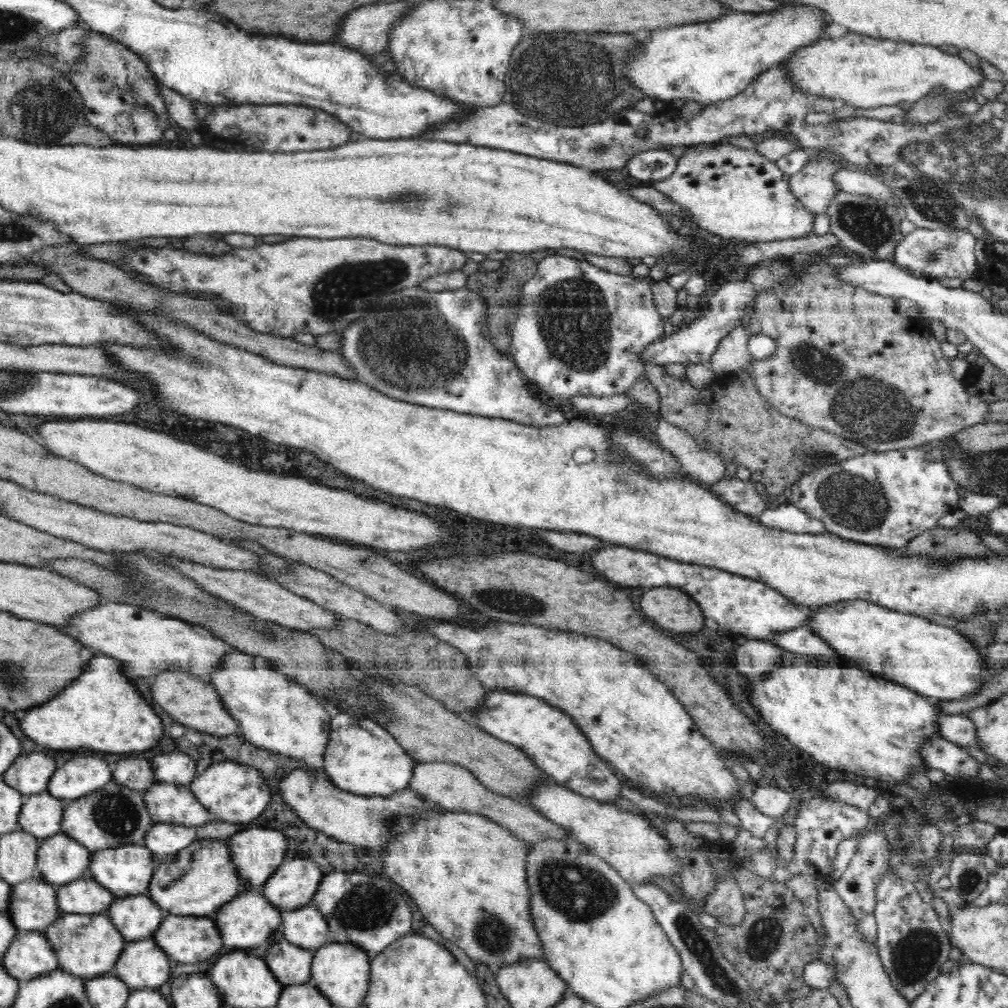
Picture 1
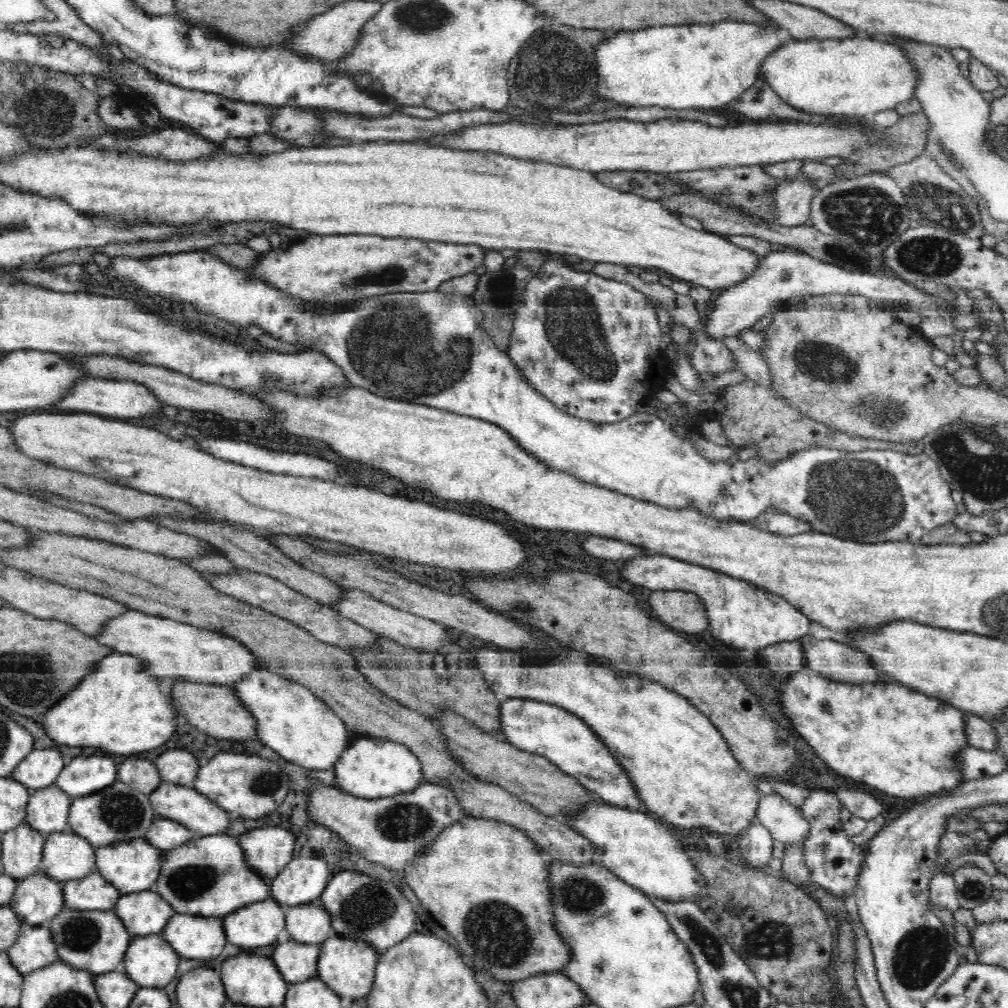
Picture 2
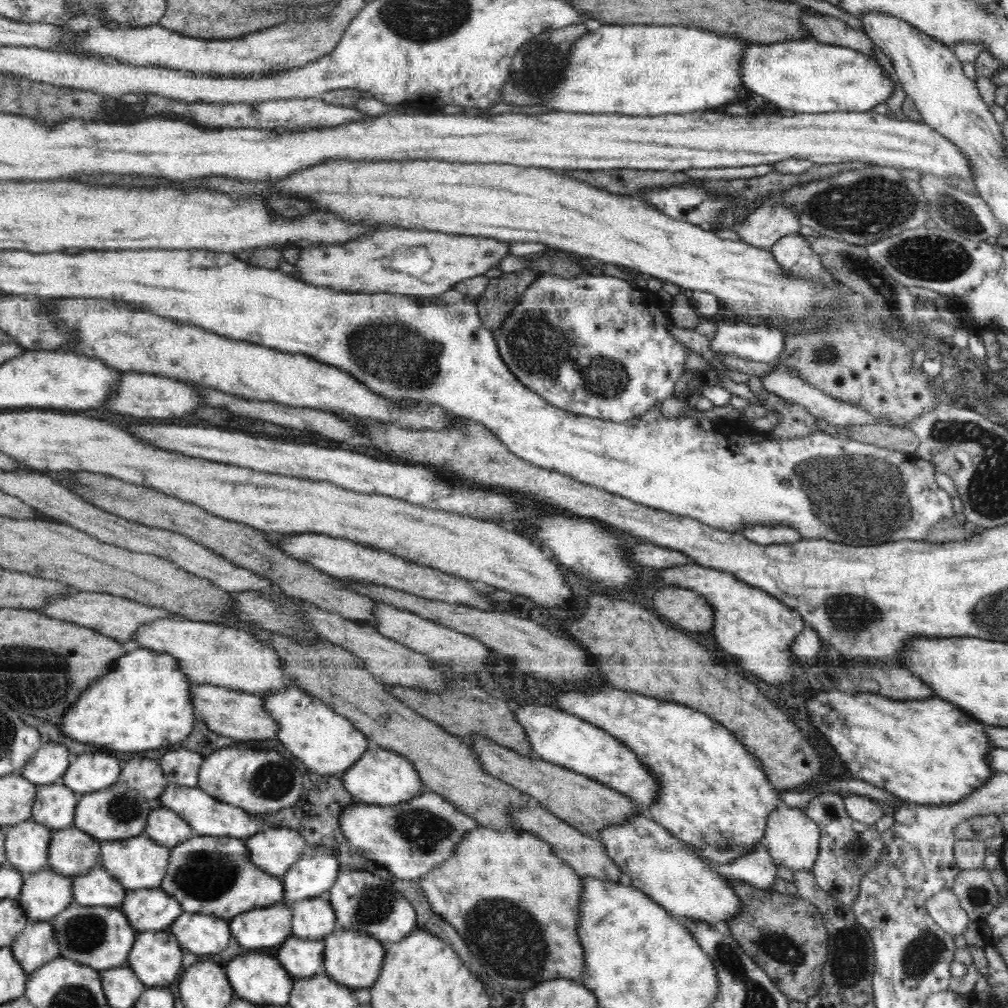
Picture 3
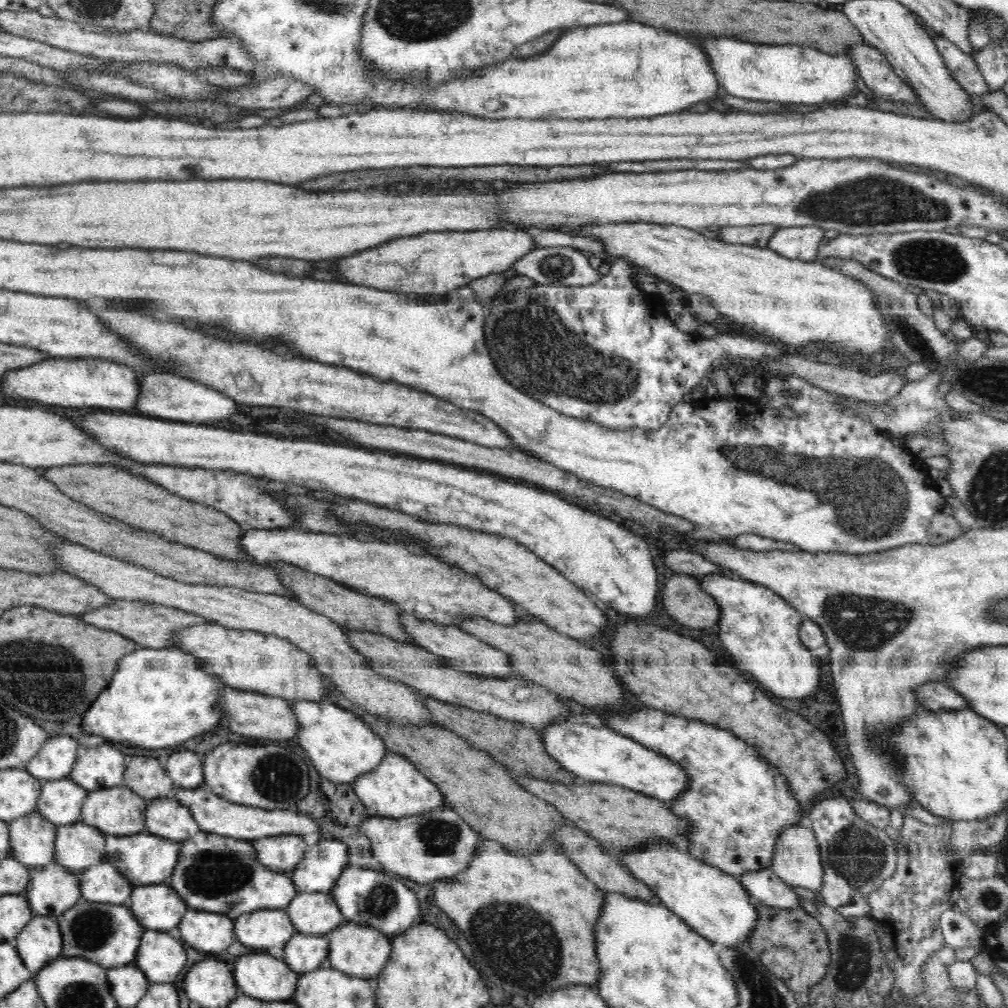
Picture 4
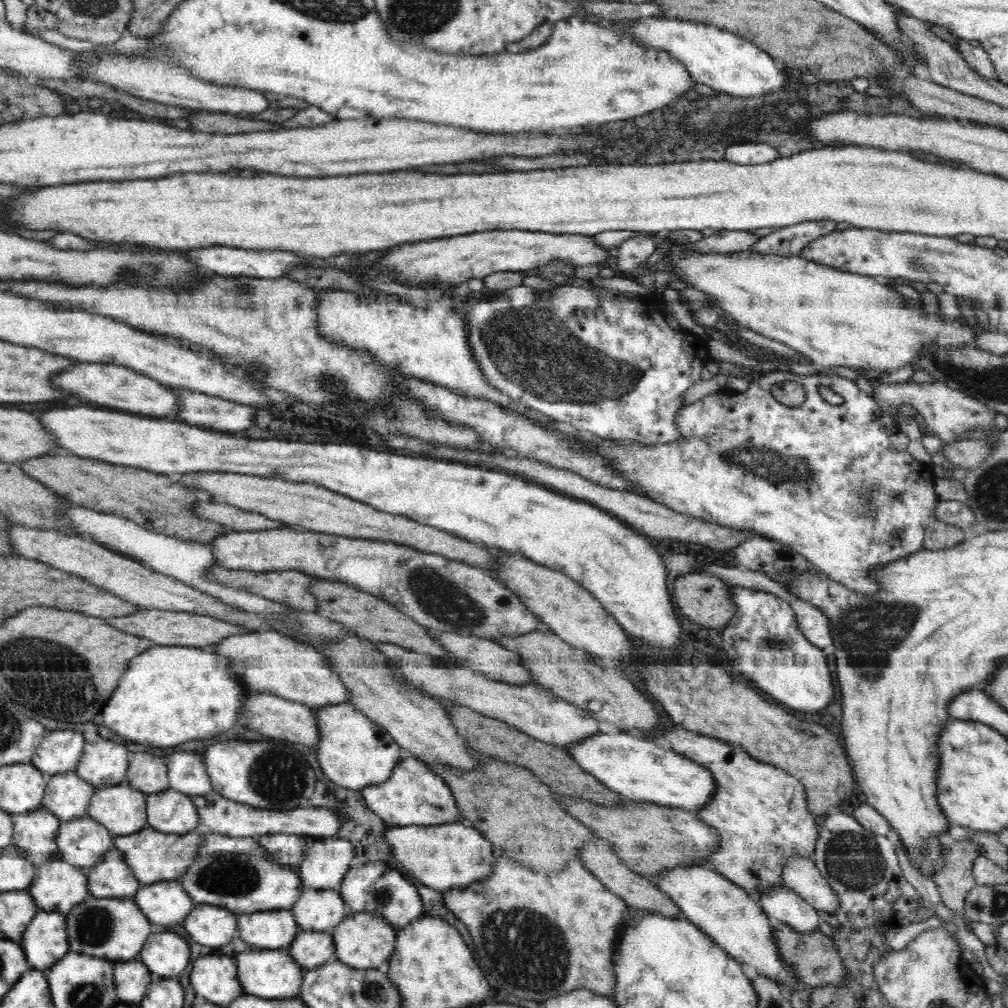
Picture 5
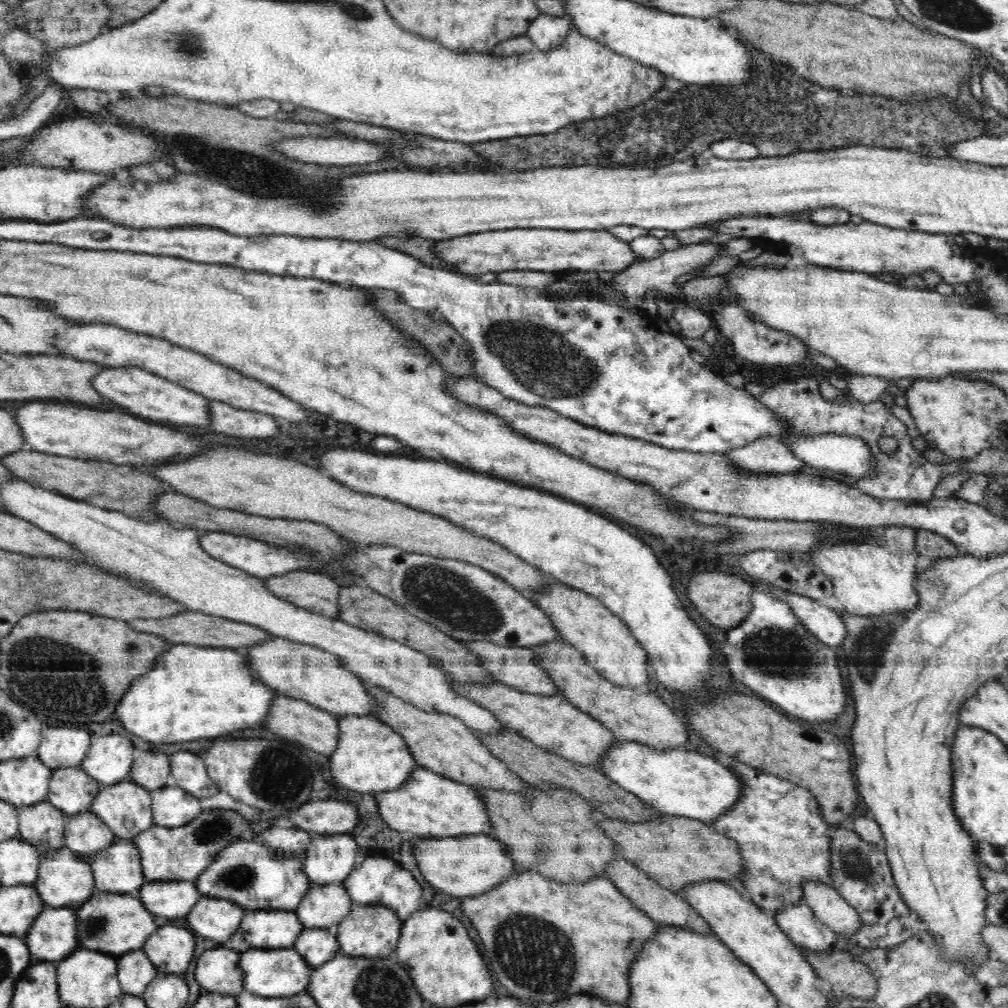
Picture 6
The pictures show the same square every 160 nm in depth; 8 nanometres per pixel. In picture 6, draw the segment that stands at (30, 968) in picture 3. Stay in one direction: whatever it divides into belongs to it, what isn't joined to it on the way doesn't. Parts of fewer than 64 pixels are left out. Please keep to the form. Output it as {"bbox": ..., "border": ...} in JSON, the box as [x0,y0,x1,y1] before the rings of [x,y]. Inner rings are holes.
{"bbox":[24,908,78,964],"border":[[[46,908],[32,924],[24,940],[33,962],[58,964],[78,948],[76,910]]]}

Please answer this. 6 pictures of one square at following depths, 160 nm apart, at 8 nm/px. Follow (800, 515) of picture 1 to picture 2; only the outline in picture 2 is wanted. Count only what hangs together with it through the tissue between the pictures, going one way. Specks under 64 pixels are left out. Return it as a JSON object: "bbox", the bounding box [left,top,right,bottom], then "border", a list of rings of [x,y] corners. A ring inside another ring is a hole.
{"bbox":[750,506,812,536],"border":[[[770,506],[766,512],[762,512],[758,518],[752,519],[750,523],[752,528],[759,528],[764,532],[771,532],[780,536],[794,536],[812,531],[806,521],[780,512],[773,506]]]}

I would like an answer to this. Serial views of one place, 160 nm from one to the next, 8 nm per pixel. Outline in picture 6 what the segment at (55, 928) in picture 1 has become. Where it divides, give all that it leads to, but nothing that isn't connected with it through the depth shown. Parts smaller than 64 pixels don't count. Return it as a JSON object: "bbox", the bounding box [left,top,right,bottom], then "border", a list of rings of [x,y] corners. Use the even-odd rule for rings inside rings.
{"bbox":[76,892,156,957],"border":[[[99,892],[100,894],[92,896],[92,900],[82,904],[80,910],[76,910],[76,918],[80,922],[77,938],[79,946],[82,944],[84,948],[108,953],[115,957],[142,950],[148,937],[156,932],[154,915],[146,909],[140,898],[132,898],[128,894]]]}

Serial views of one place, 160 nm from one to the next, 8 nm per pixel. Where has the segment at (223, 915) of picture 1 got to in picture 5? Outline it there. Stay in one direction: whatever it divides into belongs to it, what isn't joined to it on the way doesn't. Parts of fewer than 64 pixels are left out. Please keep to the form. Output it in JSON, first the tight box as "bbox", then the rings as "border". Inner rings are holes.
{"bbox":[235,909,300,948],"border":[[[291,909],[258,911],[235,915],[238,923],[238,940],[260,948],[290,946],[300,928]]]}

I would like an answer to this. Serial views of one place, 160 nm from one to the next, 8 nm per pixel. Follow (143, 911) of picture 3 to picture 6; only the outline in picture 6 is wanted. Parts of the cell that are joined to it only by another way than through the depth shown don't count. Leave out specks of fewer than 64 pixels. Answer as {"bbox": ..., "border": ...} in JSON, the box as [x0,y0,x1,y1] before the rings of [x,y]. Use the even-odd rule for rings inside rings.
{"bbox":[138,881,201,916],"border":[[[147,881],[138,891],[140,900],[154,916],[186,916],[201,897],[195,881]]]}

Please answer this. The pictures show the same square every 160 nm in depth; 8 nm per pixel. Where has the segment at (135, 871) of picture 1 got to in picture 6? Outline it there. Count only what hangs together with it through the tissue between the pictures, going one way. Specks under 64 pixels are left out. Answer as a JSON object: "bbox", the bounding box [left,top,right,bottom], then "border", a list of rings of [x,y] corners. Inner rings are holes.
{"bbox":[131,807,251,881],"border":[[[204,807],[200,816],[183,827],[153,825],[131,840],[140,851],[142,874],[146,881],[194,881],[216,860],[220,850],[244,836],[244,832],[251,828],[248,822],[235,809]]]}

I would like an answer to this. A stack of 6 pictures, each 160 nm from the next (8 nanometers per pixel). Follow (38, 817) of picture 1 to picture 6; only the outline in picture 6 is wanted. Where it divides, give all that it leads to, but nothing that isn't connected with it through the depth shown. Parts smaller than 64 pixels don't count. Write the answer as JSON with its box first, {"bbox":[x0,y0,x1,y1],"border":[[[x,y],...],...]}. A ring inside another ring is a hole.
{"bbox":[46,766,101,817],"border":[[[80,766],[60,767],[51,773],[46,800],[68,817],[86,813],[101,787]]]}

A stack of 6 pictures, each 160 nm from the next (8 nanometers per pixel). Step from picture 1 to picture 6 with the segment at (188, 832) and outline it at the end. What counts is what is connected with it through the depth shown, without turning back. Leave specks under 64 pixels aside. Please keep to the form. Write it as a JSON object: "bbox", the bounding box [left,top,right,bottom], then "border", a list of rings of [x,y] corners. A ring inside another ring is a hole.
{"bbox":[151,783,204,827],"border":[[[170,783],[151,791],[151,809],[154,825],[183,827],[188,821],[200,816],[204,806],[202,800]]]}

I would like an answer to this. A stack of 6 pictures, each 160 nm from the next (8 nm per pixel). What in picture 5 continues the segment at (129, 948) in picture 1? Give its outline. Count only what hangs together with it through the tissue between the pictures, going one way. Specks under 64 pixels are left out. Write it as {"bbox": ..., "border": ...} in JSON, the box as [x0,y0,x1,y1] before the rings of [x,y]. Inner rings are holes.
{"bbox":[138,932,193,979],"border":[[[174,932],[150,934],[138,960],[148,967],[155,979],[174,978],[190,964],[190,944],[193,943],[185,935],[178,936]]]}

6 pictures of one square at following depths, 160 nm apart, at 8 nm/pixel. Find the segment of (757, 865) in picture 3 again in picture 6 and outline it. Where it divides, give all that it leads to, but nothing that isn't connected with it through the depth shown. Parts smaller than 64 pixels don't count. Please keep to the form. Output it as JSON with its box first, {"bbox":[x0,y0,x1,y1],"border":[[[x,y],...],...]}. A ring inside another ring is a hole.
{"bbox":[774,902,837,952],"border":[[[806,902],[786,906],[774,916],[778,926],[799,948],[812,952],[827,952],[837,949],[836,933],[813,913]]]}

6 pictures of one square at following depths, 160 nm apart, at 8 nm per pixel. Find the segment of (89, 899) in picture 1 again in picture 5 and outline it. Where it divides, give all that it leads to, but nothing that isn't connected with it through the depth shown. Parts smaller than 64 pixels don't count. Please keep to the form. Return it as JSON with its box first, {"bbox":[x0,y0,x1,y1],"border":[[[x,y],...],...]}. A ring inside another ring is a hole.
{"bbox":[86,848,140,898],"border":[[[116,848],[106,851],[98,864],[86,870],[88,892],[96,898],[132,898],[140,887],[132,867]]]}

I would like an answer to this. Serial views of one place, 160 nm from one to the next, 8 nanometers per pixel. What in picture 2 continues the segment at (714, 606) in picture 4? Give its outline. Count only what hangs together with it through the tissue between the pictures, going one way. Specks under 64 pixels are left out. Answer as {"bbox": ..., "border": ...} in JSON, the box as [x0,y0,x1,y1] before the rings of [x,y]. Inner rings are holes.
{"bbox":[650,592,708,632],"border":[[[652,592],[650,608],[660,622],[682,632],[702,632],[708,628],[708,616],[702,599],[692,592]]]}

